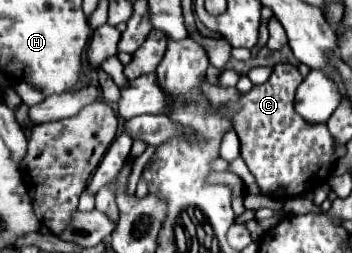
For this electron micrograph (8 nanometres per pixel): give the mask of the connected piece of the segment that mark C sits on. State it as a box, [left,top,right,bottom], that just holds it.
[201,65,335,199]

